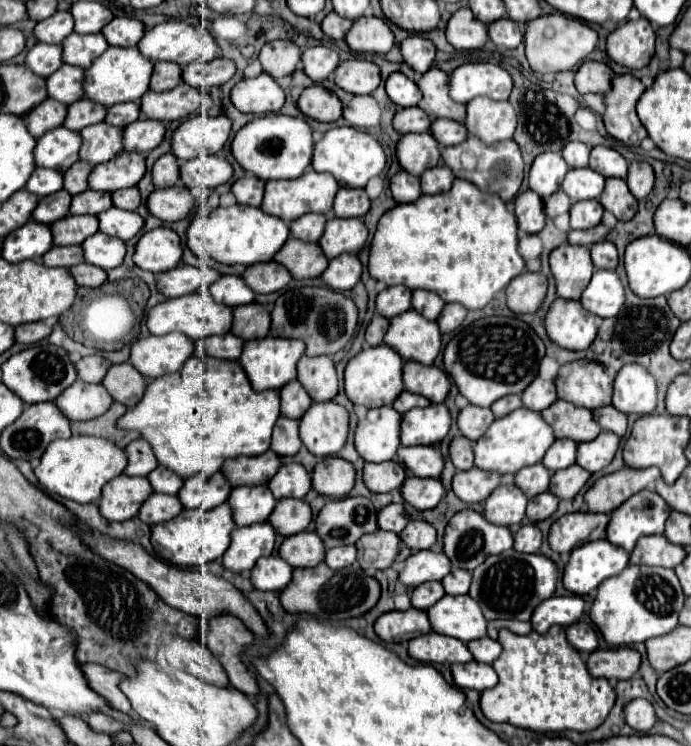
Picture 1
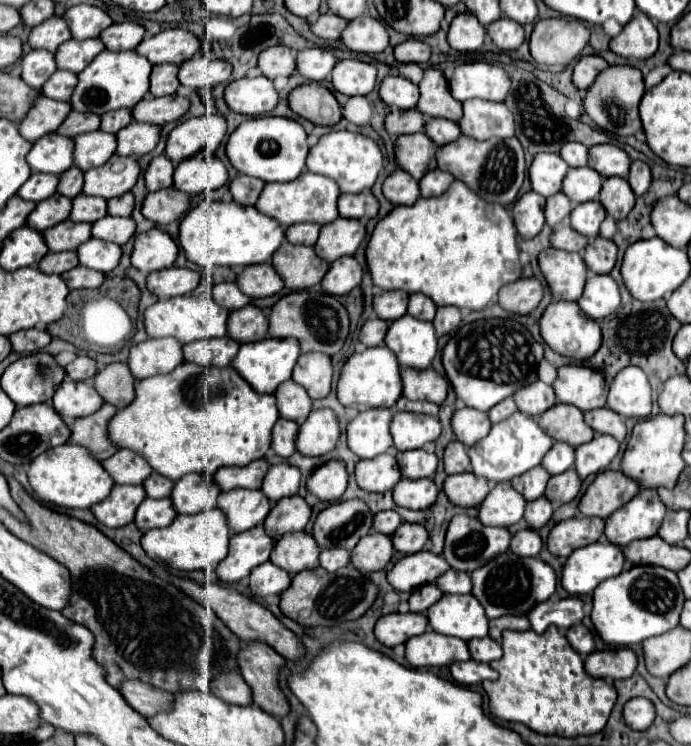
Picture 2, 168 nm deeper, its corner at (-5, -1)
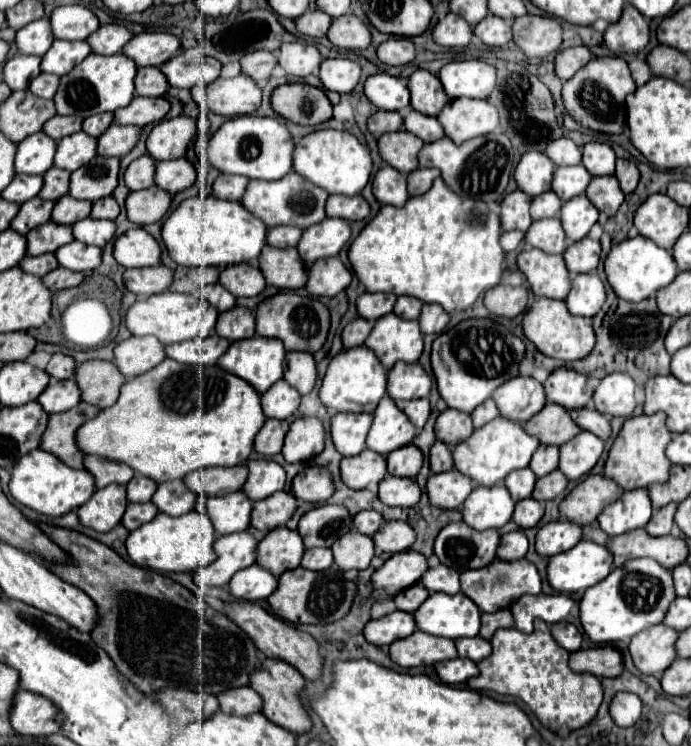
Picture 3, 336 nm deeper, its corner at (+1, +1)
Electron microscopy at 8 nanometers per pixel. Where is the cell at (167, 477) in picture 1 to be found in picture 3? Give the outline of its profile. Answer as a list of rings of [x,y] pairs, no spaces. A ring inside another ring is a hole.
[[[134,474],[134,478],[126,486],[126,492],[128,492],[128,502],[148,502],[156,492],[156,482],[144,478],[142,474]]]

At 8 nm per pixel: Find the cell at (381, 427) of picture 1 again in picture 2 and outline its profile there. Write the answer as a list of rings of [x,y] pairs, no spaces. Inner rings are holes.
[[[372,408],[360,412],[348,424],[348,446],[358,458],[374,458],[394,454],[390,422],[394,412],[388,408]]]

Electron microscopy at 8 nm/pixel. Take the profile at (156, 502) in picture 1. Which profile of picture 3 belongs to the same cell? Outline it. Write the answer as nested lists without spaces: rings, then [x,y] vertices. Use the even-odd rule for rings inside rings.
[[[152,502],[128,504],[128,508],[122,516],[122,524],[124,524],[126,530],[136,530],[138,526],[150,522],[156,514],[158,514],[158,510],[156,510],[156,506],[152,506]]]

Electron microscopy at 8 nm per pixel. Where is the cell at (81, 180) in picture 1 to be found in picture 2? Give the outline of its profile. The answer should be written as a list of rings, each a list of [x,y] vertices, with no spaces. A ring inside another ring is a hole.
[[[68,168],[62,176],[60,176],[60,184],[58,184],[58,192],[62,196],[68,196],[68,198],[74,198],[82,192],[82,186],[84,186],[84,172],[80,168]]]

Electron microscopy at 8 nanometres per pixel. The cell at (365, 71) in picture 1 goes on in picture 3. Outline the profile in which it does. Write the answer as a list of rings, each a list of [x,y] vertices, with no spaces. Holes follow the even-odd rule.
[[[334,58],[334,60],[324,60],[320,64],[320,80],[326,90],[344,94],[352,92],[354,86],[360,80],[360,64],[346,60],[346,58]]]

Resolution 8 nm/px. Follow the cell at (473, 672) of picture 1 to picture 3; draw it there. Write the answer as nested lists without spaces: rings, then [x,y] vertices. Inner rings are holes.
[[[454,658],[436,664],[436,674],[444,684],[462,684],[478,674],[478,666],[468,658]]]

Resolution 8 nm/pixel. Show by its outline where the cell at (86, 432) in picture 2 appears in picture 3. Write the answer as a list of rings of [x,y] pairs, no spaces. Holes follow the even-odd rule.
[[[80,402],[72,410],[50,414],[48,416],[48,430],[44,430],[40,448],[60,458],[66,466],[80,470],[84,468],[82,460],[84,454],[76,446],[76,430],[90,418],[98,414],[98,408],[86,402]]]

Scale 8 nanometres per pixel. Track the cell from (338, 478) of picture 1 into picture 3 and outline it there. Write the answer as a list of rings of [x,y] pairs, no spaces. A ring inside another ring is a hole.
[[[308,466],[292,480],[292,494],[302,502],[326,502],[334,494],[332,476],[326,468]]]

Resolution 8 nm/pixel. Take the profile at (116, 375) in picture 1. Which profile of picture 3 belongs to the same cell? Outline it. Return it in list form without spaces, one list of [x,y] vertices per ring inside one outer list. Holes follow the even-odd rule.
[[[86,360],[84,364],[76,366],[76,384],[82,392],[82,400],[100,410],[116,402],[124,382],[126,378],[120,374],[120,370],[116,370],[114,362]]]

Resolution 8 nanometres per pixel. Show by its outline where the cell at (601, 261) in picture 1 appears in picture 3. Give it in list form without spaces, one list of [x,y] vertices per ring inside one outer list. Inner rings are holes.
[[[584,238],[576,244],[570,244],[564,254],[564,264],[570,274],[580,274],[580,272],[594,272],[600,260],[600,242],[594,242],[590,238]]]

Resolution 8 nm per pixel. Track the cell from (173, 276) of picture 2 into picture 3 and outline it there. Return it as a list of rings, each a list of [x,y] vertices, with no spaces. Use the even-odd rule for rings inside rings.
[[[162,264],[124,272],[124,286],[136,296],[150,296],[156,292],[164,292],[168,290],[170,282],[172,282],[172,270],[168,270]]]

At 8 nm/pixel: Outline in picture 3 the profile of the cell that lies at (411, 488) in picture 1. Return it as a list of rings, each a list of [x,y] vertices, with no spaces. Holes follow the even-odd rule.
[[[386,476],[378,486],[378,498],[386,506],[412,508],[420,500],[420,488],[412,478]]]

